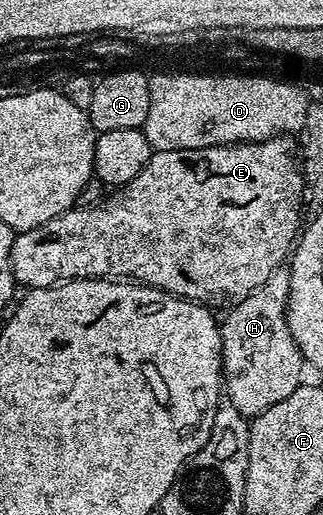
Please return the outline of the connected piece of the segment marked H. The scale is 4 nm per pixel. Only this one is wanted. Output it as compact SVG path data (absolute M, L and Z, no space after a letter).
M282 268L271 272L247 300L232 307L220 323L221 368L223 390L227 400L239 412L252 420L271 404L287 400L297 386L302 385L303 359L285 319L285 304L289 301L289 272Z

